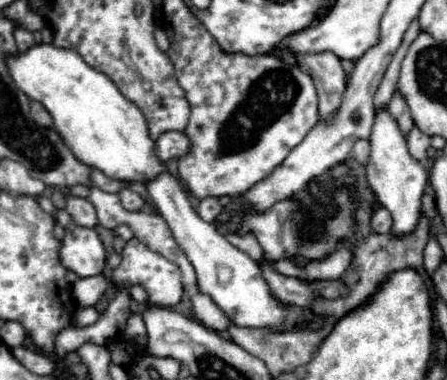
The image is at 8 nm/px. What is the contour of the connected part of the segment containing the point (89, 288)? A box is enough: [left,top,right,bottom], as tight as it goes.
[71,275,109,307]

